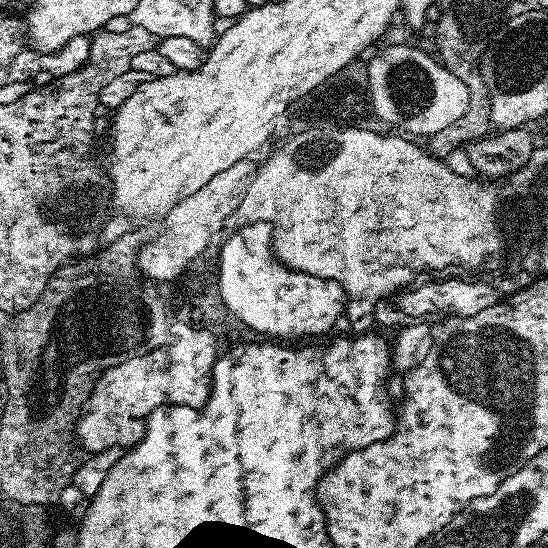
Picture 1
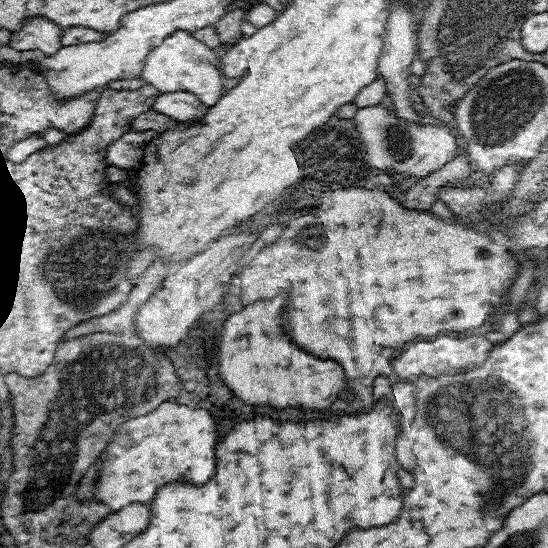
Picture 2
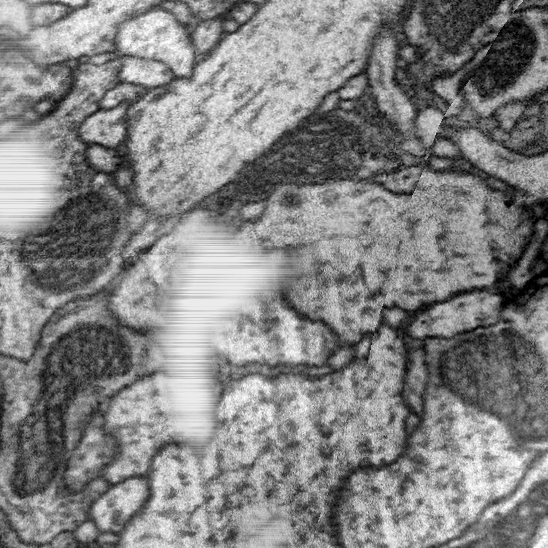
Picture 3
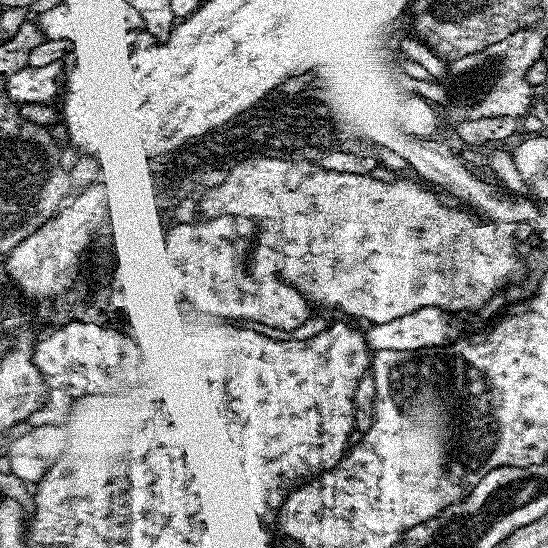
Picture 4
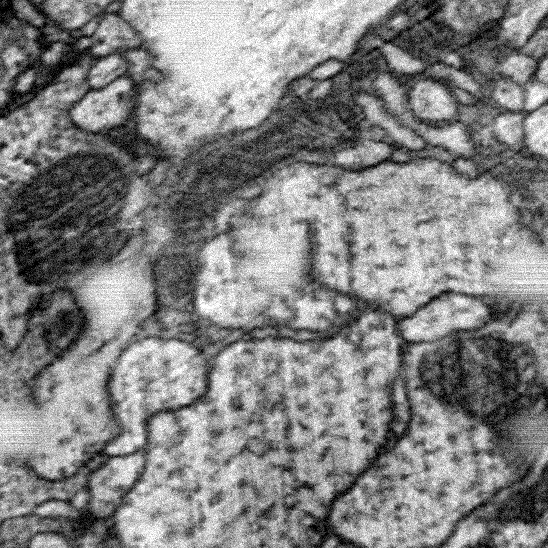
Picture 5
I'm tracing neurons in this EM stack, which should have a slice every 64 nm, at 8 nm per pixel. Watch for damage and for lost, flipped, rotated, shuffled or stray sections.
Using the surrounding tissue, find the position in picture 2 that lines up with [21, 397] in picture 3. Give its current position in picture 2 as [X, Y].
[29, 418]

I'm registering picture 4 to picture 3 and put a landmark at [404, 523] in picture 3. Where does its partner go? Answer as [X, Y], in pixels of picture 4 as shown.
[335, 528]

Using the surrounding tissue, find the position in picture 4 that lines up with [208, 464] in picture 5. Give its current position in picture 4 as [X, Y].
[132, 450]

